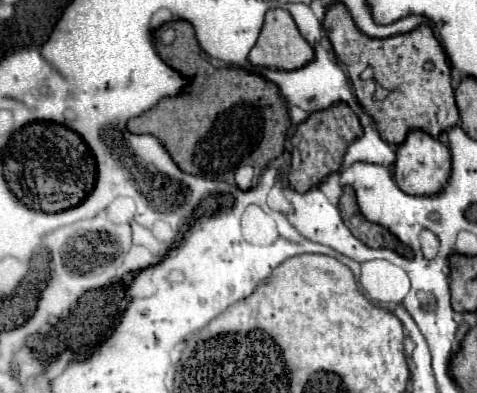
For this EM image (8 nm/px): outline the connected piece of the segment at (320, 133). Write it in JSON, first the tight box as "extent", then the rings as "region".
{"extent":[288,102,362,192],"region":[[[342,102],[310,114],[308,120],[298,124],[296,134],[290,138],[292,164],[288,172],[288,186],[296,192],[306,192],[312,186],[320,184],[320,180],[326,178],[328,174],[338,172],[348,144],[354,142],[358,136],[362,136],[362,126],[358,122],[358,116]]]}

